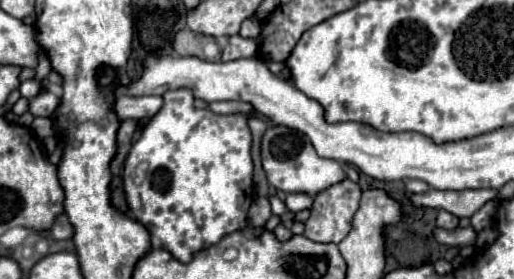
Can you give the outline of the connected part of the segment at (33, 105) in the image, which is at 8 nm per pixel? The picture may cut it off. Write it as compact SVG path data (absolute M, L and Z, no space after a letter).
M50 91L30 99L30 107L28 111L34 115L34 117L50 117L54 113L54 109L58 107L58 97Z

